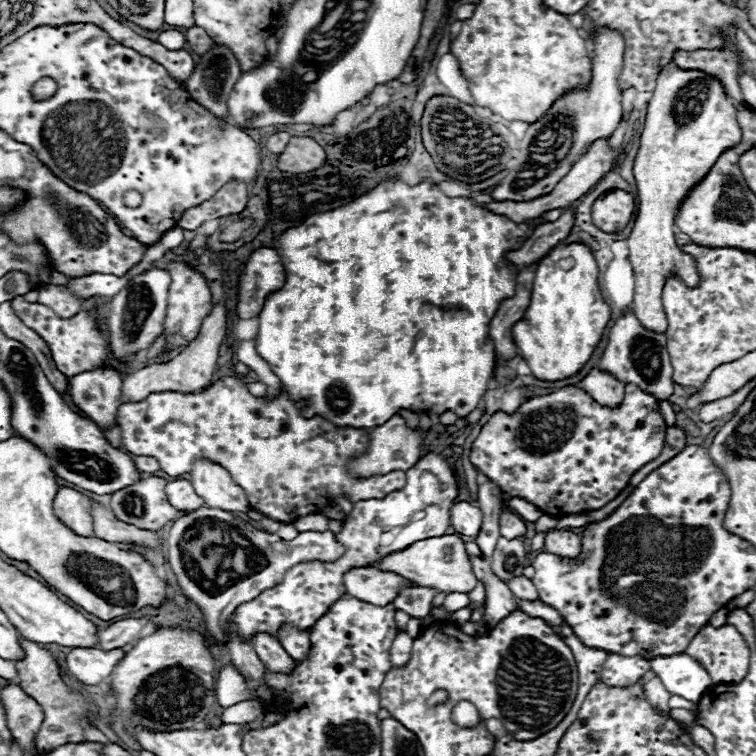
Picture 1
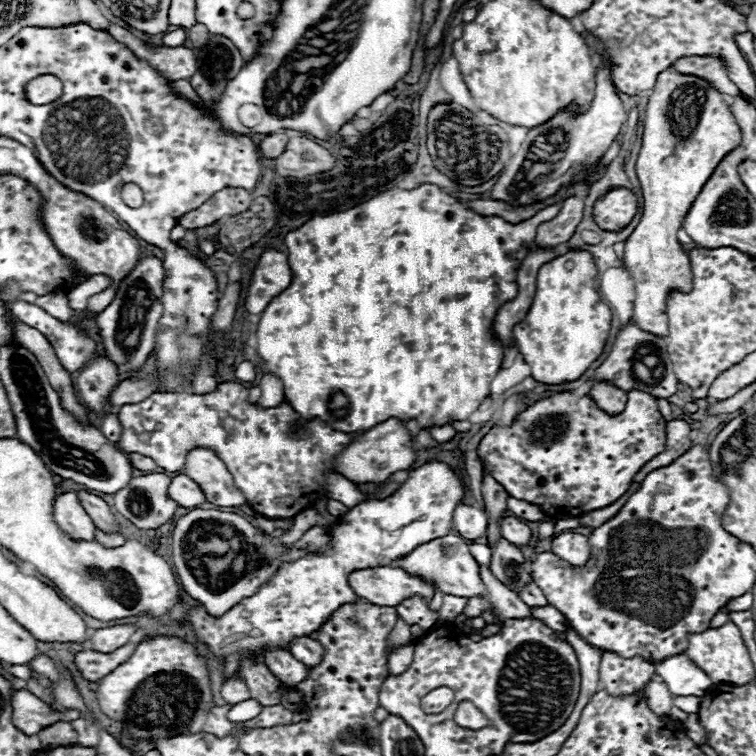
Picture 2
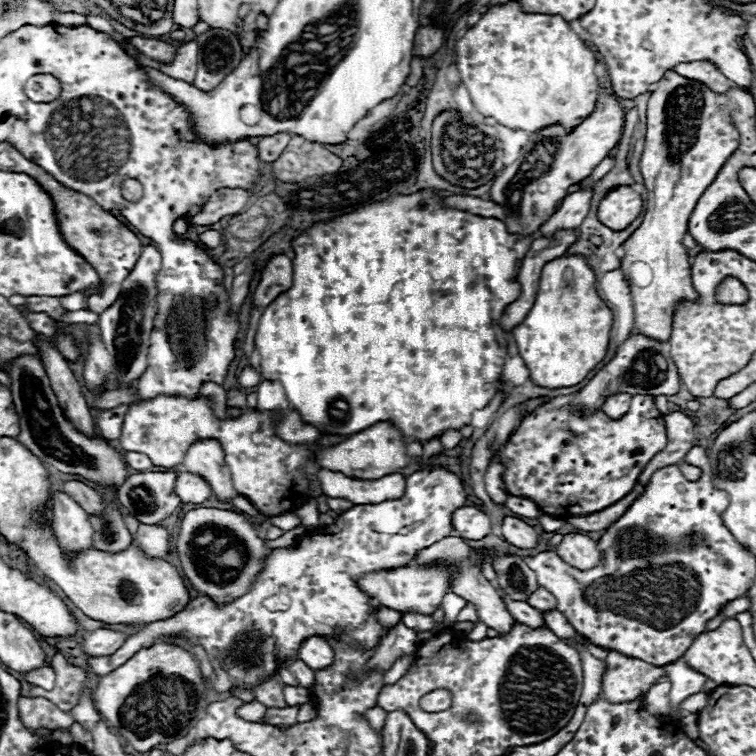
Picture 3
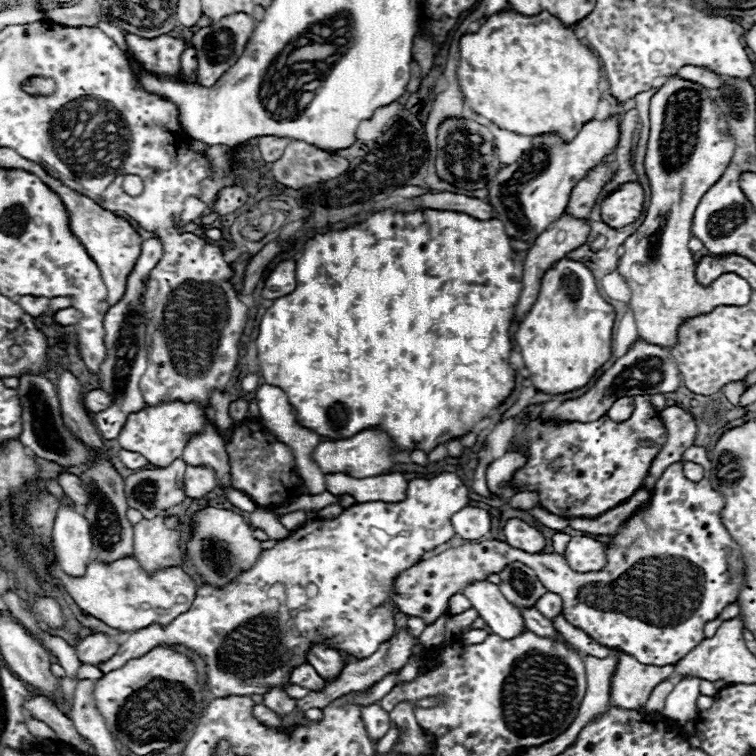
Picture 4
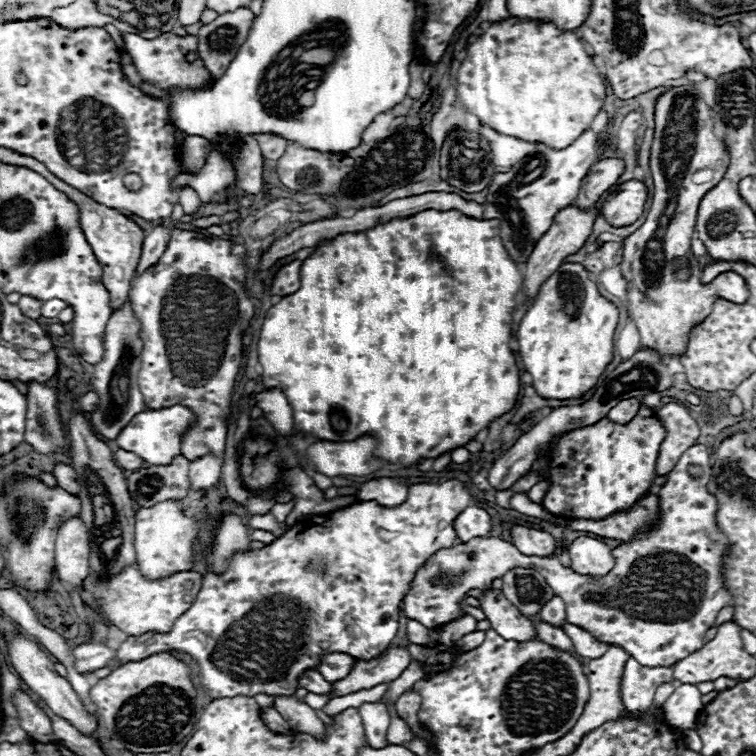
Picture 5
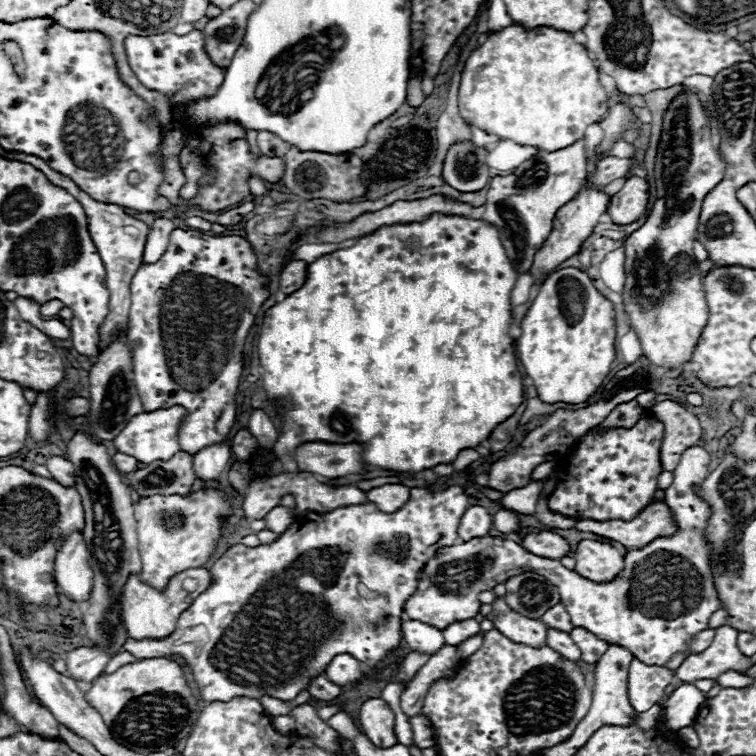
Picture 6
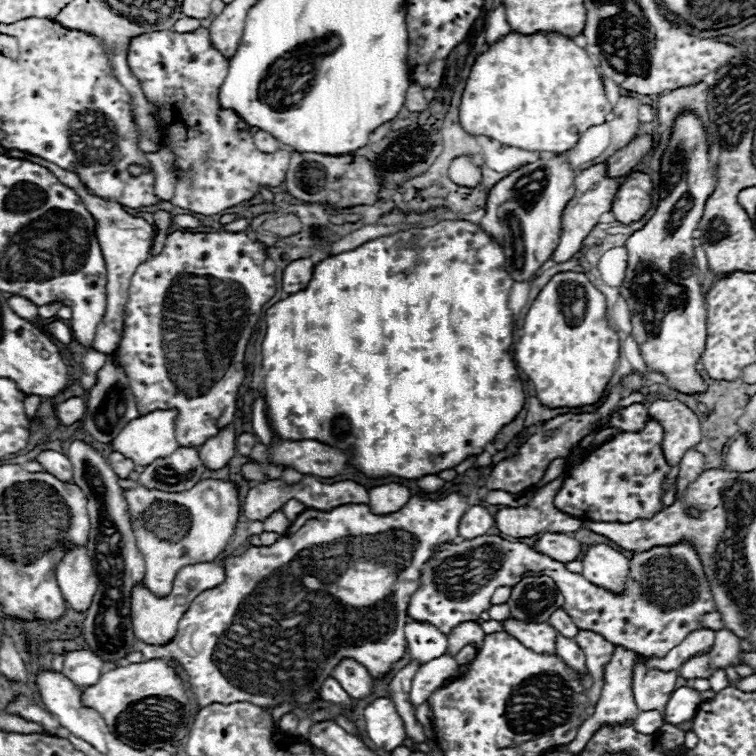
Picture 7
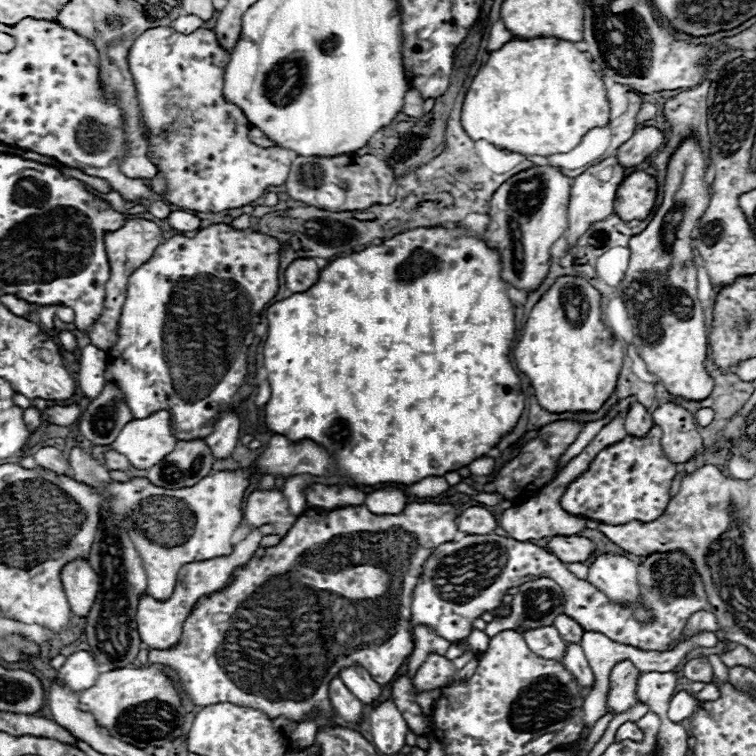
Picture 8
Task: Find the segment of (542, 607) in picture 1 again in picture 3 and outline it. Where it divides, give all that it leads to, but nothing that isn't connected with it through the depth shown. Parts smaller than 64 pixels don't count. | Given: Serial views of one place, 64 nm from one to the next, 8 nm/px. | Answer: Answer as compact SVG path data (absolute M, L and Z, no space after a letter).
M548 610L548 612L542 612L542 618L544 618L544 624L558 636L558 638L574 638L580 634L576 634L576 630L570 626L570 622L564 618L564 614L560 614L558 610Z

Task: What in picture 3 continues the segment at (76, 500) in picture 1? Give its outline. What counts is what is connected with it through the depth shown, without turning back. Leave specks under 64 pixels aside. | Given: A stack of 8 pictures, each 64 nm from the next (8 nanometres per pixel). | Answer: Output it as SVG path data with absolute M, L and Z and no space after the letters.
M58 492L52 500L52 526L64 550L82 550L92 544L88 514L68 494Z

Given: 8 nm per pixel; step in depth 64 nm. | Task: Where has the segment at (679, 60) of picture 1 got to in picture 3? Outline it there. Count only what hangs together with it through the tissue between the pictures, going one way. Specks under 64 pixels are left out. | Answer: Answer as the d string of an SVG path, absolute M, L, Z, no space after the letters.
M700 60L700 62L680 62L674 66L674 70L684 76L684 78L692 78L692 80L700 80L704 82L712 92L724 94L732 88L732 82L708 60Z

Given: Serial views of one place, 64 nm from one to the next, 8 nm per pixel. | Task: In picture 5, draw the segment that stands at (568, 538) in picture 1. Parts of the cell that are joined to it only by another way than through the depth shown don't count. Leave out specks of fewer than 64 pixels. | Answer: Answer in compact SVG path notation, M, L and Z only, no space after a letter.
M588 536L576 538L568 546L568 554L572 560L570 568L578 574L604 576L614 566L610 546L606 546L604 542L600 542L596 538L588 538Z

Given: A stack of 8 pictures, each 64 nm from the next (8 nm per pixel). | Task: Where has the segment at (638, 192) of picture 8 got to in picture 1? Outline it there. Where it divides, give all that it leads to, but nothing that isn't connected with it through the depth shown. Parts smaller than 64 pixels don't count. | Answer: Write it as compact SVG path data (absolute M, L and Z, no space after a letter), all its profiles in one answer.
M612 190L594 202L592 222L596 228L614 234L616 230L622 230L630 222L634 210L636 210L634 198L628 192Z

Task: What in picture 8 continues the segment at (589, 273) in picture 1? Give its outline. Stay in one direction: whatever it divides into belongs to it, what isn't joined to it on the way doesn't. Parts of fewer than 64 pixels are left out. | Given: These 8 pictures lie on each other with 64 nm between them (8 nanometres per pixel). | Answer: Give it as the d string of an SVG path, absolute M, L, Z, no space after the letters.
M582 276L556 278L556 282L530 310L524 334L514 346L514 360L518 370L530 378L538 404L548 412L596 412L614 392L616 378L622 368L622 356L622 344L602 322L602 296Z

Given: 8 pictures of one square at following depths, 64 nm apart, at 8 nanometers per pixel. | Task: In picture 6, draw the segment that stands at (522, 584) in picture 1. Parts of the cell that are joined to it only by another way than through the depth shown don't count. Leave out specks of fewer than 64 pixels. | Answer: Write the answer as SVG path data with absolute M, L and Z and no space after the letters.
M558 602L556 606L548 608L546 614L542 616L542 622L550 628L556 628L556 630L564 630L564 632L570 632L572 630L572 622L570 622L570 616L564 608L562 602Z

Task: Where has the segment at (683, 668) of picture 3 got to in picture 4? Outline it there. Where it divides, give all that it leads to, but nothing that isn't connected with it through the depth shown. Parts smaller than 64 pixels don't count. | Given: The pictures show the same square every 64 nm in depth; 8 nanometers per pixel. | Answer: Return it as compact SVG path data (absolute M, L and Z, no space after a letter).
M684 676L674 690L668 694L666 698L666 706L664 706L664 716L684 724L686 720L696 716L696 698L700 694L700 678L696 676Z

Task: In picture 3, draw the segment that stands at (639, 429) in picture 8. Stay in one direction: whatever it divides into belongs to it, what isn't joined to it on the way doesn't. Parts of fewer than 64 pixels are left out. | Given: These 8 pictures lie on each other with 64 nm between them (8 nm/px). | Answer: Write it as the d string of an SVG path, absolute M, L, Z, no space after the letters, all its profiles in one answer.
M614 394L614 396L608 396L602 404L602 412L608 414L610 418L620 418L628 412L628 406L630 406L630 394Z

